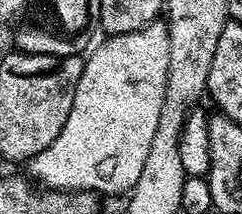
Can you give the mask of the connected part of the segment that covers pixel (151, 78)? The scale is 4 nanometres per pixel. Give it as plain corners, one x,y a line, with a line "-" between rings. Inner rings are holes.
155,21
139,31
103,40
85,56
72,113
68,113
60,137
29,160
29,174
43,188
118,195
129,192
144,169
166,96
170,32
165,22

